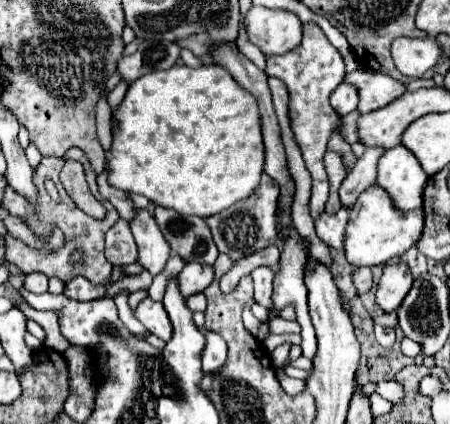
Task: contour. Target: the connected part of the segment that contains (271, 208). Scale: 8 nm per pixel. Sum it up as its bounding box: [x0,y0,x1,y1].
[206,174,278,260]

